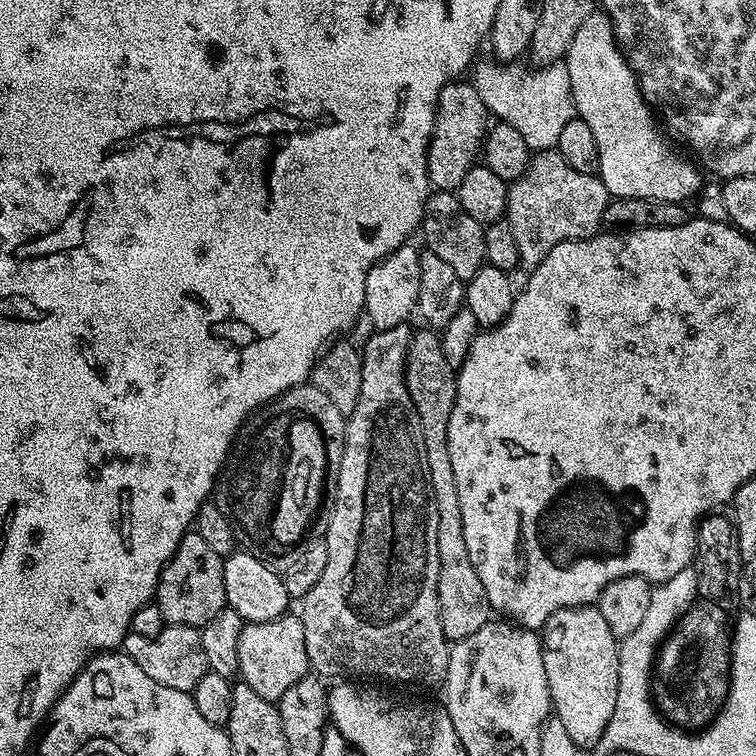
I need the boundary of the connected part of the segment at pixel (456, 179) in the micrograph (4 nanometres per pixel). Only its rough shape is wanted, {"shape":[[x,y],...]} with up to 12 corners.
{"shape":[[464,78],[442,86],[428,182],[455,192],[475,168],[490,113]]}

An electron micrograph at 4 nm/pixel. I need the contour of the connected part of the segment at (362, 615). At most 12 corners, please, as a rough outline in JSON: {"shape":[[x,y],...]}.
{"shape":[[373,332],[347,417],[311,671],[441,683],[438,512]]}

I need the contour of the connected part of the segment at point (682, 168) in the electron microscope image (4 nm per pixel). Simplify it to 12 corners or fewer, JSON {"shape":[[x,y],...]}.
{"shape":[[612,22],[566,63],[609,197],[679,204],[701,169],[672,149]]}

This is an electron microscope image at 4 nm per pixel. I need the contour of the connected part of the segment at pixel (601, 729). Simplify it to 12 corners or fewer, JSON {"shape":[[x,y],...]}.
{"shape":[[599,607],[558,610],[540,645],[552,712],[603,741],[620,649]]}

